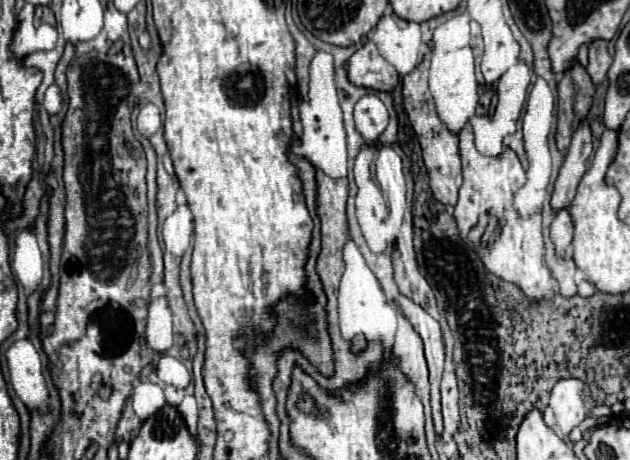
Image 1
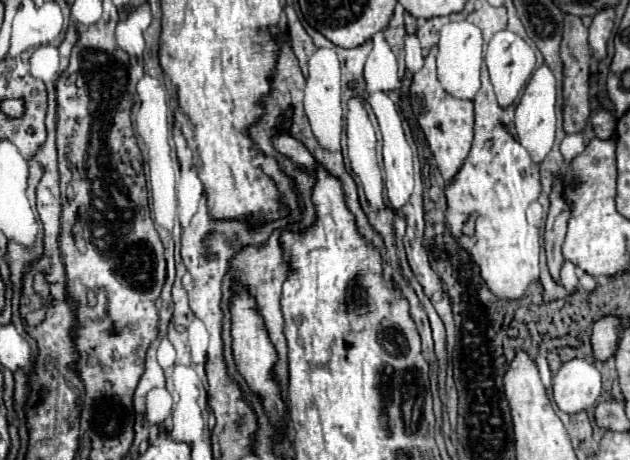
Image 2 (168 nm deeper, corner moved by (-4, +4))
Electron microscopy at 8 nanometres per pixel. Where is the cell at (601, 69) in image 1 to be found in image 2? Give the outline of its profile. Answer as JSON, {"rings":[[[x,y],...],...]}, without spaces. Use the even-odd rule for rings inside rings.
{"rings":[[[606,6],[602,10],[598,10],[594,14],[594,20],[590,24],[590,46],[592,46],[592,56],[594,60],[602,60],[606,56],[606,42],[610,38],[610,32],[612,32],[612,26],[614,26],[614,8],[612,6]]]}

